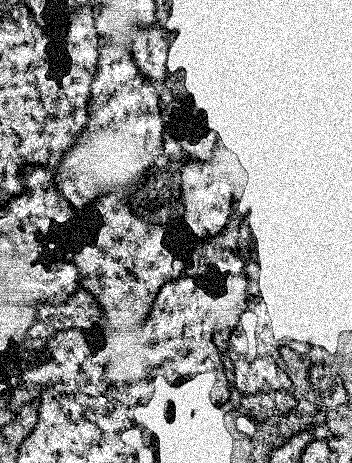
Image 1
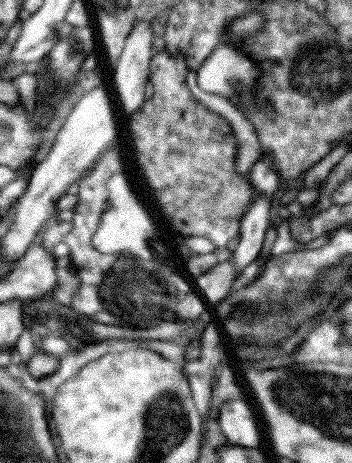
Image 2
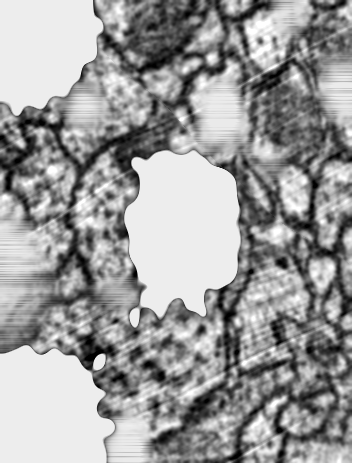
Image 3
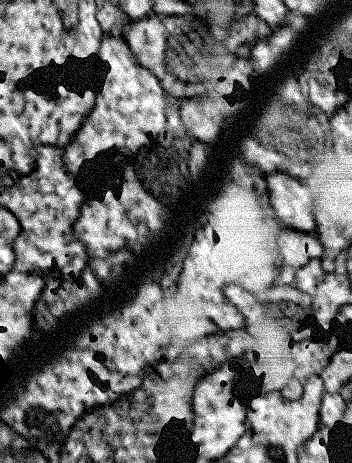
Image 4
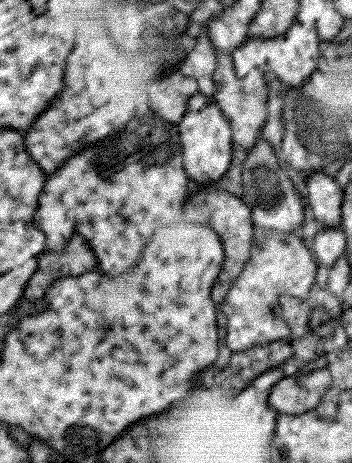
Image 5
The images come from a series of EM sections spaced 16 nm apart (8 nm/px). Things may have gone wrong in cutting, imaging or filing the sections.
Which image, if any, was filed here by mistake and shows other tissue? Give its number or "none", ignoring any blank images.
2

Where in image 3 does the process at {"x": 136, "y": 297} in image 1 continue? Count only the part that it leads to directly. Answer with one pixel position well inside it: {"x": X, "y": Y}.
{"x": 128, "y": 191}

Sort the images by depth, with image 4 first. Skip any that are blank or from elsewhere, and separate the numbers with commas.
4, 1, 5, 3

